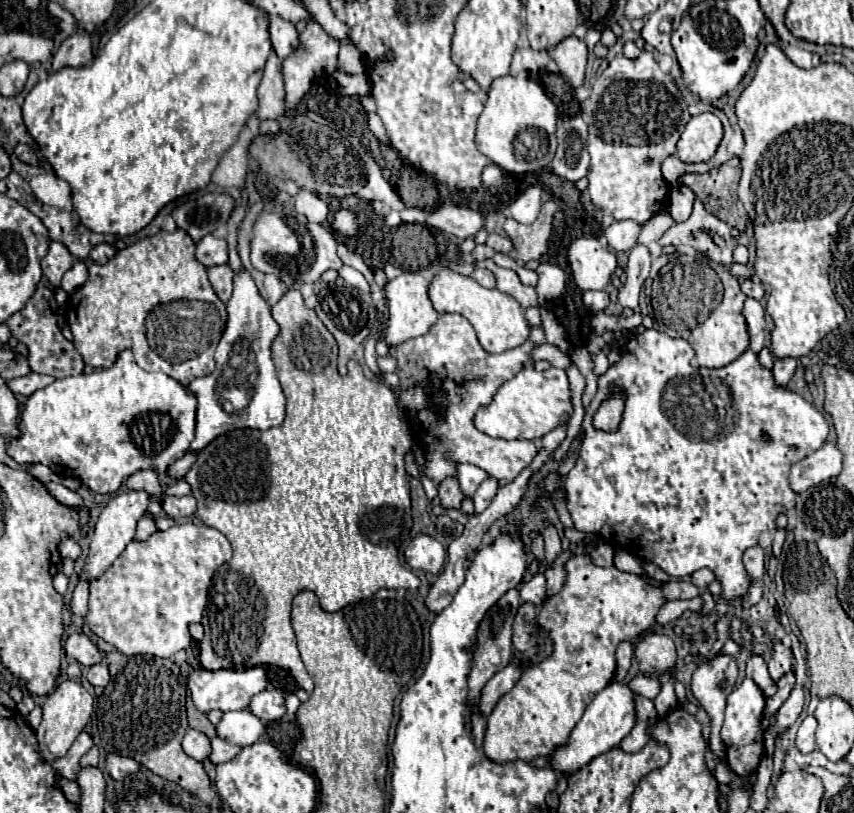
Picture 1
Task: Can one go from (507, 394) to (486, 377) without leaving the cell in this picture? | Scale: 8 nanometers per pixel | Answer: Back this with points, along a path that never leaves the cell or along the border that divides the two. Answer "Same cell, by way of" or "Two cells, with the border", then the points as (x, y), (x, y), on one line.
Two cells, with the border (529, 365), (524, 367), (512, 380), (505, 382), (496, 391), (489, 406), (477, 410), (474, 423), (477, 430), (493, 438), (530, 440), (535, 442)

